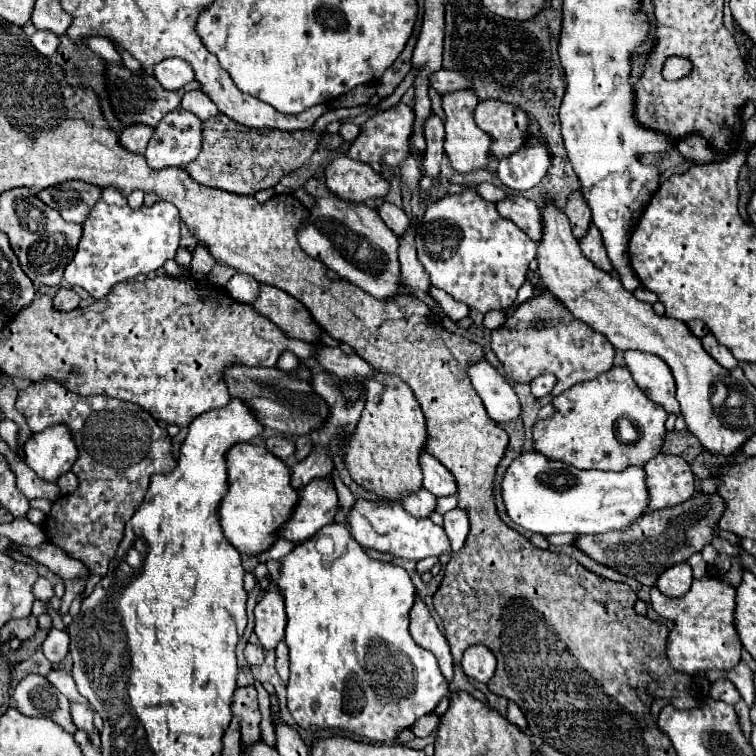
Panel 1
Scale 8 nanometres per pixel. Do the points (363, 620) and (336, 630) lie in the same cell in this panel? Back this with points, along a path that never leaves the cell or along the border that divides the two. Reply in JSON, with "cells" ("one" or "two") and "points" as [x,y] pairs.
{"cells":"one","points":[[350,624]]}

